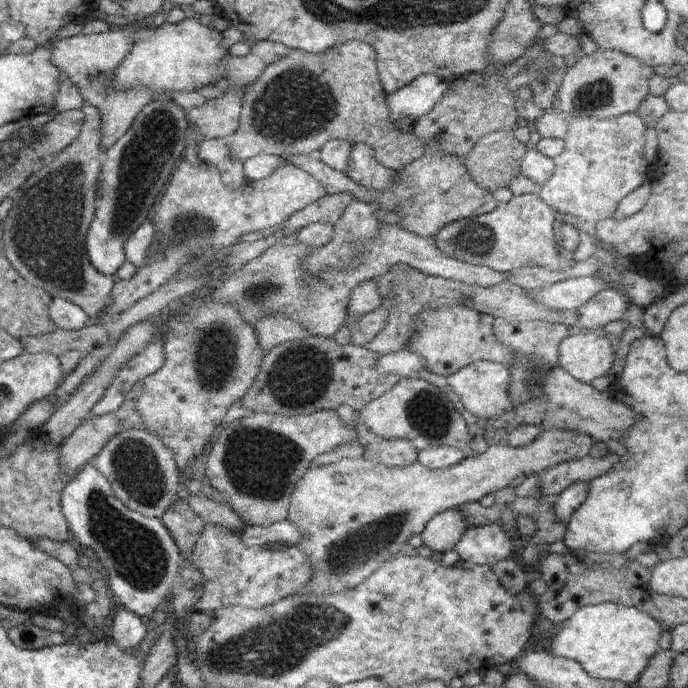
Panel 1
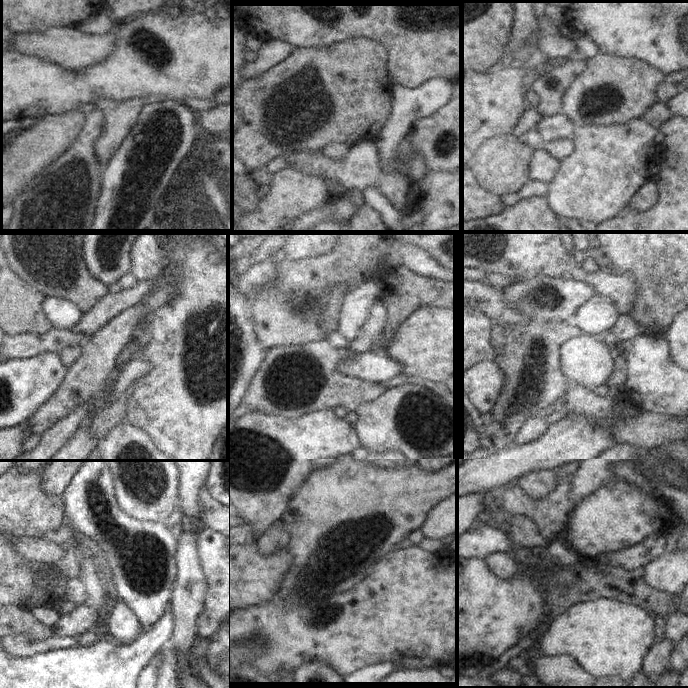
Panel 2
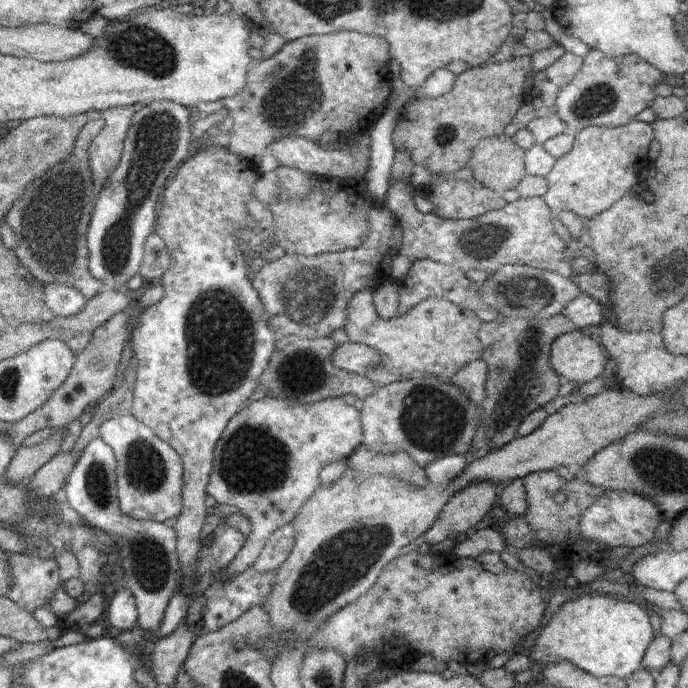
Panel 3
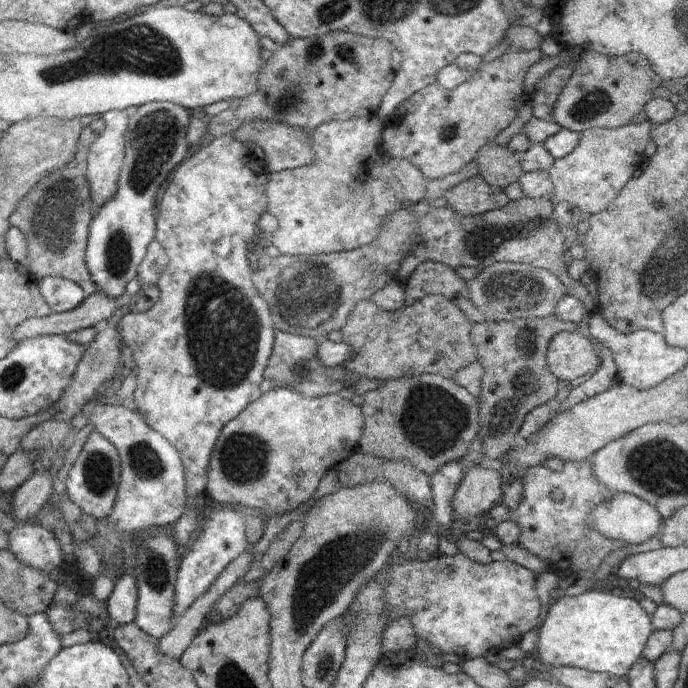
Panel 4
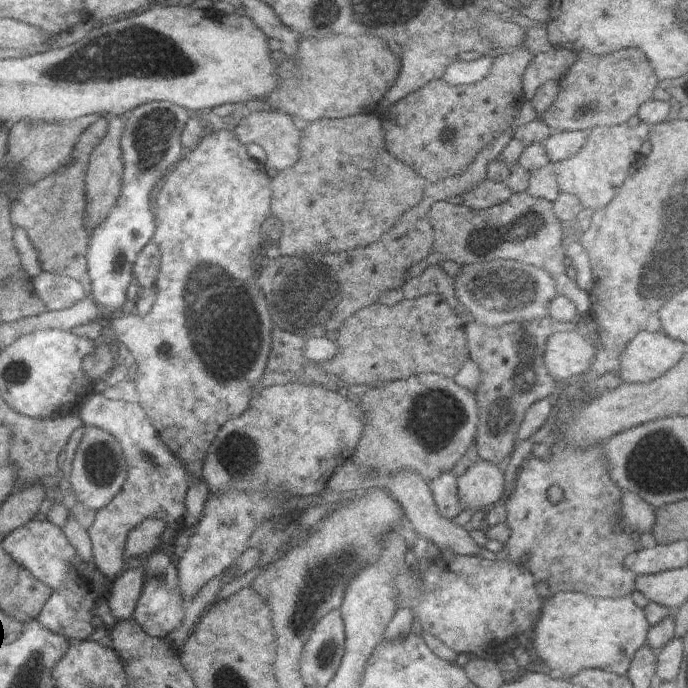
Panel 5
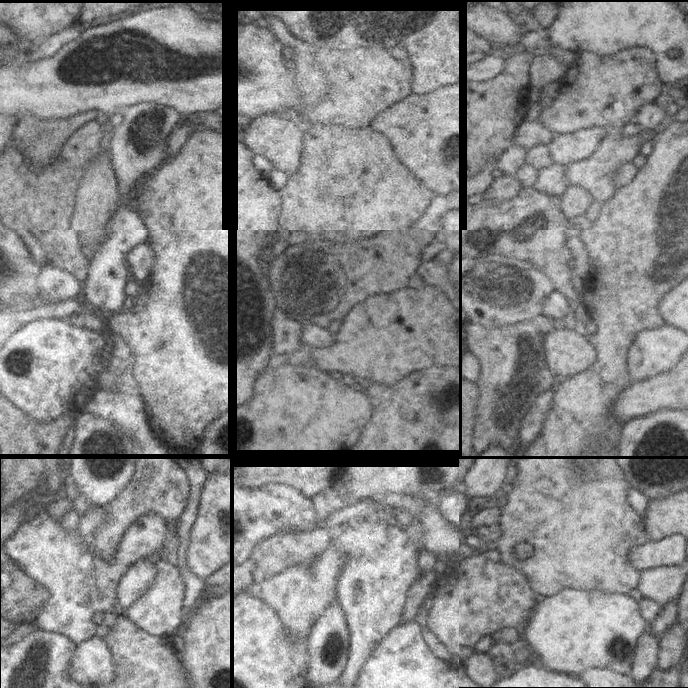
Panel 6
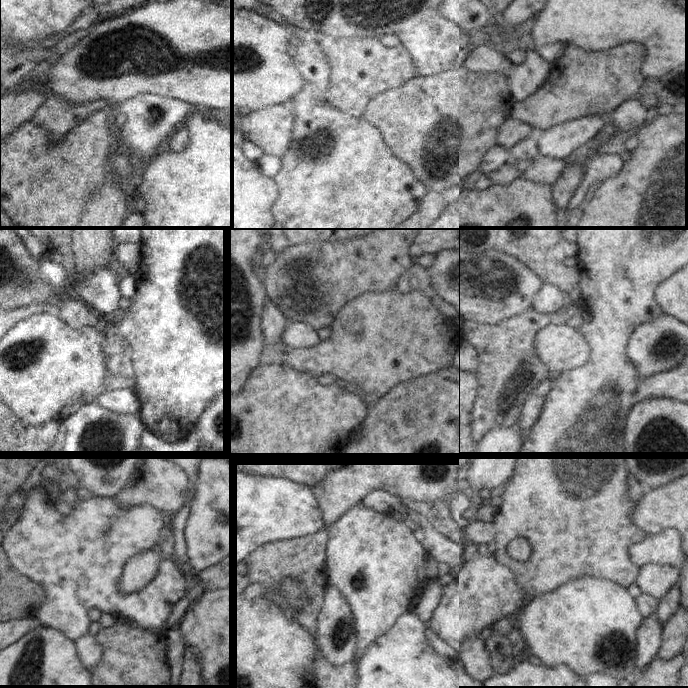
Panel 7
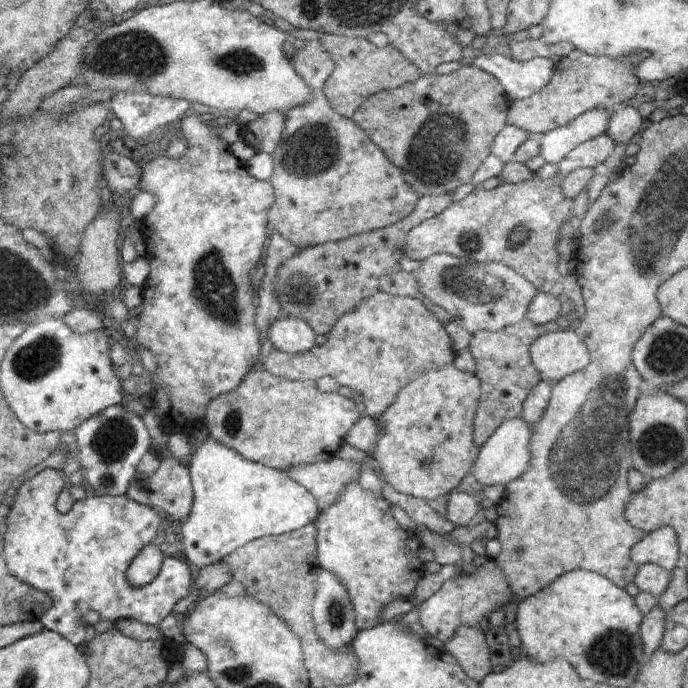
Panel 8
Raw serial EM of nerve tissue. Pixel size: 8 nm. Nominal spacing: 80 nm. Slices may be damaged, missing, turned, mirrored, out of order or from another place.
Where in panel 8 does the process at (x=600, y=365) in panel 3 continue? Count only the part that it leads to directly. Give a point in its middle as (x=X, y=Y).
(x=557, y=355)

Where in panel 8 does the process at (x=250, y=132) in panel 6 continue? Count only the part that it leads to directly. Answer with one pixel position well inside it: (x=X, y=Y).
(x=263, y=135)

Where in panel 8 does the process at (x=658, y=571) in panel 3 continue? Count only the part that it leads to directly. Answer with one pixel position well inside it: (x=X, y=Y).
(x=660, y=547)

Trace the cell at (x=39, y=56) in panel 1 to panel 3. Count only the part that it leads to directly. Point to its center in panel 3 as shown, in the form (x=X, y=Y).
(x=164, y=55)

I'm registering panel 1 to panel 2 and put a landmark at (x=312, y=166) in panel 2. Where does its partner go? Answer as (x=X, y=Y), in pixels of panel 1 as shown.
(x=308, y=161)

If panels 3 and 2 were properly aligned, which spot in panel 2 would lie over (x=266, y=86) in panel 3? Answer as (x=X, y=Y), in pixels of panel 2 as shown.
(x=270, y=91)

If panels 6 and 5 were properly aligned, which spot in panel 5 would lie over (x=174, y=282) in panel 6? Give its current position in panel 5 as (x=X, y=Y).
(x=176, y=287)

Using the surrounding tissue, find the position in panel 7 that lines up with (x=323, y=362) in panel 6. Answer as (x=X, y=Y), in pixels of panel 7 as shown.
(x=317, y=365)

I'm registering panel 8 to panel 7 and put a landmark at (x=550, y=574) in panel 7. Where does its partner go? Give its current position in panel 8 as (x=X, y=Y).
(x=551, y=576)

